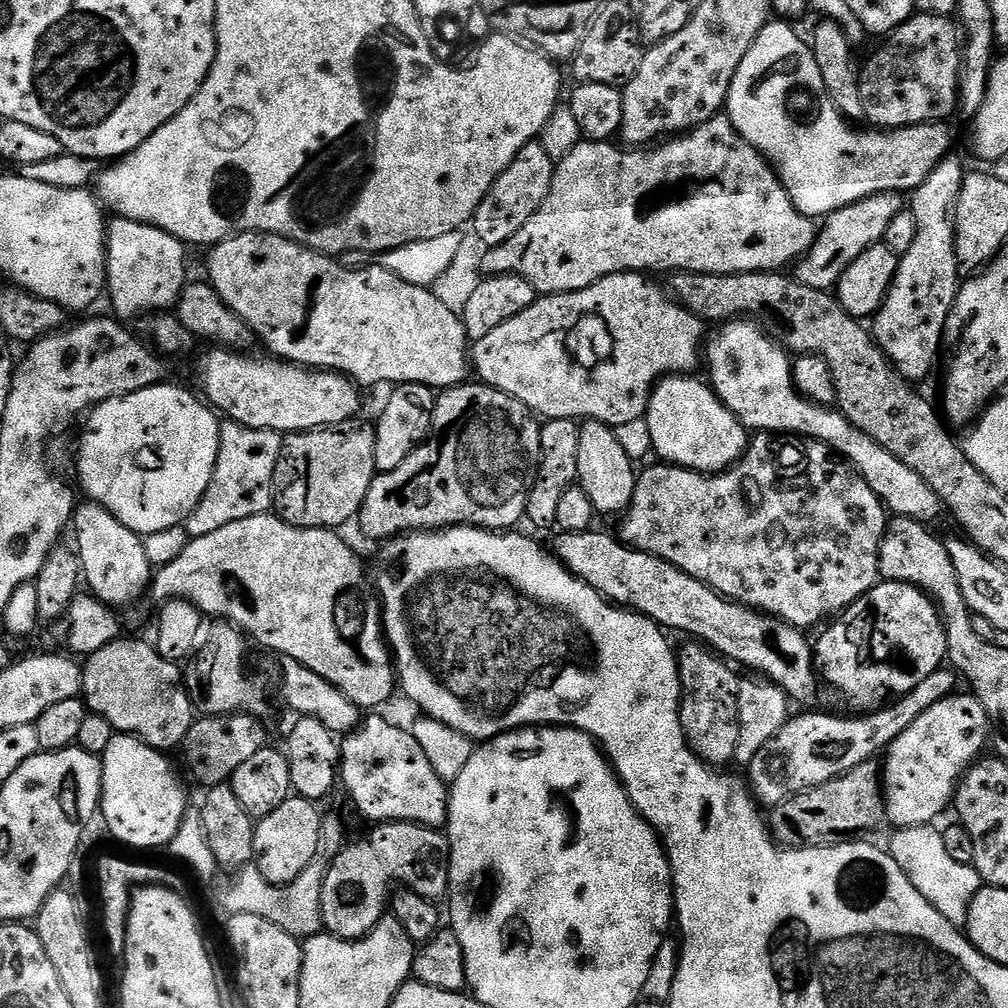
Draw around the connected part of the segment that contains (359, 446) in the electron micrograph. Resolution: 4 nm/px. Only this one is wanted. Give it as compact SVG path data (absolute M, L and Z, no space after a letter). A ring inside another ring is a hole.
M360 419L283 437L273 474L274 512L281 520L299 528L340 530L347 520L359 517L366 490L370 490L372 479L378 475L374 458L376 430Z

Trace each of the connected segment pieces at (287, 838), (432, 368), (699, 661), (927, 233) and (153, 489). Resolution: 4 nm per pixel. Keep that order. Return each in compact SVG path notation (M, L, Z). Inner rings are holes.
M291 795L278 810L259 817L255 821L254 842L252 851L254 863L258 870L262 870L262 878L272 886L287 886L310 866L314 854L318 854L320 845L320 822L322 812L310 800L303 800L301 796Z
M238 232L221 240L219 244L211 245L208 256L208 276L207 283L212 285L212 289L226 302L238 318L242 318L248 323L248 327L265 344L267 351L271 355L287 360L293 364L301 365L313 370L323 370L326 372L338 372L342 376L357 385L364 384L388 384L387 386L399 386L402 384L424 384L433 390L443 390L454 388L458 384L463 384L470 376L470 341L468 332L464 329L463 319L448 304L443 304L432 288L423 288L414 286L410 282L402 282L390 270L379 266L373 268L364 268L365 266L348 267L339 259L325 256L323 252L316 252L312 248L306 248L303 244L295 244L284 236L269 236L267 232Z
M688 642L684 649L679 649L678 663L682 689L680 725L688 747L698 759L709 766L731 765L736 759L740 733L736 695L740 689L741 677L736 676L737 669L699 642Z
M945 158L933 169L932 173L918 186L910 196L910 211L914 214L914 222L918 222L918 234L910 250L899 257L900 265L894 274L894 282L884 299L884 305L876 311L870 324L870 331L877 347L884 352L889 364L909 382L924 380L932 372L936 364L936 355L942 349L944 327L952 307L956 301L957 291L962 283L961 269L956 263L956 226L954 209L956 199L960 197L960 187L964 184L966 168L953 158Z
M168 383L151 384L149 388L95 405L87 413L80 453L76 456L79 491L84 491L91 503L102 505L122 526L141 538L183 525L206 494L218 461L221 421L217 413L195 391L187 392Z

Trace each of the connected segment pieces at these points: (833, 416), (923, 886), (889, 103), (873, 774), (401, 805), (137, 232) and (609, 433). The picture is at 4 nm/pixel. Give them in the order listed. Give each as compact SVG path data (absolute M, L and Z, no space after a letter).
M741 318L725 323L717 332L720 333L713 340L711 337L706 344L706 368L708 364L709 376L707 379L718 399L737 416L745 428L763 430L768 434L795 434L797 437L825 444L841 461L846 462L852 471L864 479L866 486L870 486L874 494L878 494L878 498L893 517L919 520L922 524L932 526L940 515L945 515L946 509L938 494L934 494L934 490L930 490L927 482L917 472L910 470L910 466L894 458L894 454L890 454L888 448L884 448L877 440L870 438L870 434L855 428L843 412L801 396L800 391L796 389L796 383L792 380L792 360L789 353L767 335L759 324L751 319Z
M925 826L922 828L901 828L893 831L892 845L890 851L894 862L902 866L906 878L946 918L951 924L964 926L967 922L967 912L970 910L970 904L974 901L982 887L982 881L978 870L970 864L954 862L953 856L946 850L943 831L936 826Z
M913 14L904 24L899 24L883 41L884 44L859 69L860 97L863 119L869 120L876 130L909 128L915 124L947 121L947 116L958 108L958 65L962 60L962 40L958 28L947 16Z
M867 760L862 762L862 766L854 766L854 770L844 773L842 776L835 776L830 782L826 782L822 786L814 786L808 788L804 792L799 792L797 796L791 796L786 802L782 802L777 808L771 809L770 812L770 831L772 833L772 839L777 844L785 848L833 848L835 844L847 844L849 842L859 841L867 832L872 832L881 823L885 823L886 817L884 815L884 785L882 783L882 768L876 760Z
M380 714L363 721L356 731L347 733L339 741L340 767L338 780L348 791L352 804L371 822L395 822L401 820L407 824L421 824L427 828L443 829L448 823L449 785L430 766L430 758L426 758L422 746L413 738L407 727L399 728L388 720L383 720Z
M116 218L106 228L106 292L112 295L112 308L121 321L129 322L143 312L164 314L175 309L180 291L189 279L188 268L184 265L186 245L178 238L166 234L166 230L143 224L137 220Z
M588 422L581 427L578 438L578 487L586 490L590 502L594 502L601 517L627 512L634 498L634 486L638 475L632 461L622 450L615 431L606 424Z

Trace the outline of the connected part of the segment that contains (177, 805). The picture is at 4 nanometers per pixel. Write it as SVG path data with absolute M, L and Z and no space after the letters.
M117 733L101 757L100 816L113 838L132 848L166 848L188 809L184 788L165 753L127 733Z

